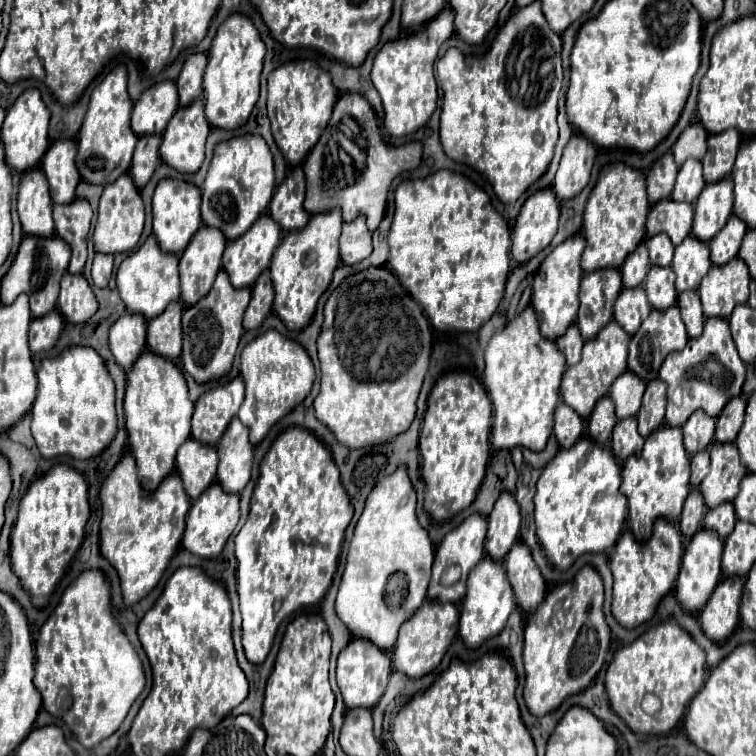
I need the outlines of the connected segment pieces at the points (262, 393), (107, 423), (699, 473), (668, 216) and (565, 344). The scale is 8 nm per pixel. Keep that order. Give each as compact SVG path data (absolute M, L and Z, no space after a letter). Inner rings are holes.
M270 328L246 344L240 356L240 376L246 384L246 398L238 410L238 418L250 428L250 442L256 446L268 430L296 404L300 404L314 384L314 366L306 348Z
M70 346L56 358L44 358L36 372L38 394L32 406L32 436L44 458L68 454L72 458L98 456L116 434L114 382L96 350Z
M700 450L700 454L694 454L694 456L690 458L690 468L692 468L690 484L692 484L694 488L698 488L700 482L704 480L704 476L708 474L708 464L710 464L708 450Z
M660 200L650 208L646 220L646 234L656 236L660 232L668 234L674 244L680 244L686 236L690 236L694 218L694 206L690 202L678 200Z
M576 324L568 326L568 330L566 330L560 338L556 338L556 346L558 346L558 350L564 354L568 366L574 366L576 362L580 362L584 338L580 336L578 326L576 326Z

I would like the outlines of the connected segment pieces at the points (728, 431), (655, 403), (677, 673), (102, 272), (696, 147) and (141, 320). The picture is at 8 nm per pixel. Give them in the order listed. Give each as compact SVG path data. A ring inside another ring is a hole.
M730 398L728 406L716 418L716 440L718 442L734 442L742 420L744 420L746 402L742 398Z
M652 380L646 386L642 408L638 412L638 430L646 438L652 430L664 424L664 410L666 410L666 386L660 380Z
M668 616L638 636L634 642L618 648L604 672L606 694L612 710L640 738L648 734L668 734L674 730L684 716L684 710L692 696L704 686L704 678L706 654L674 616ZM648 692L656 694L662 700L662 708L654 716L642 710L642 698Z
M100 252L96 254L94 264L92 264L92 280L98 288L108 286L108 280L112 274L112 262L114 262L112 254L100 254Z
M690 124L682 134L680 138L676 140L674 148L672 148L672 154L676 158L676 164L682 166L688 158L696 158L696 160L702 160L704 156L704 146L706 146L706 138L708 138L708 132L704 130L702 124Z
M126 312L110 328L110 350L116 362L130 370L134 360L146 348L146 318L140 314Z

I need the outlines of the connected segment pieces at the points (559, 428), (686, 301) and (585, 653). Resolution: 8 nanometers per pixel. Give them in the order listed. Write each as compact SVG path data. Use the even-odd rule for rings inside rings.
M560 404L554 412L554 434L562 448L570 448L584 432L584 420L566 404Z
M684 290L682 294L678 294L678 302L676 302L682 320L686 324L686 330L692 338L702 334L702 326L704 326L704 314L702 314L702 306L700 306L700 296L696 290Z
M584 566L570 582L556 586L526 620L524 634L524 700L534 716L558 708L570 694L584 690L604 666L610 628L604 618L604 584L592 566Z

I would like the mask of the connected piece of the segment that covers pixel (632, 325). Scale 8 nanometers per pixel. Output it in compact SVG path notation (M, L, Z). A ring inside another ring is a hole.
M636 286L632 290L624 288L614 304L614 320L620 322L620 326L628 334L634 334L644 322L644 318L650 314L650 310L652 308L646 300L646 290L642 286Z

